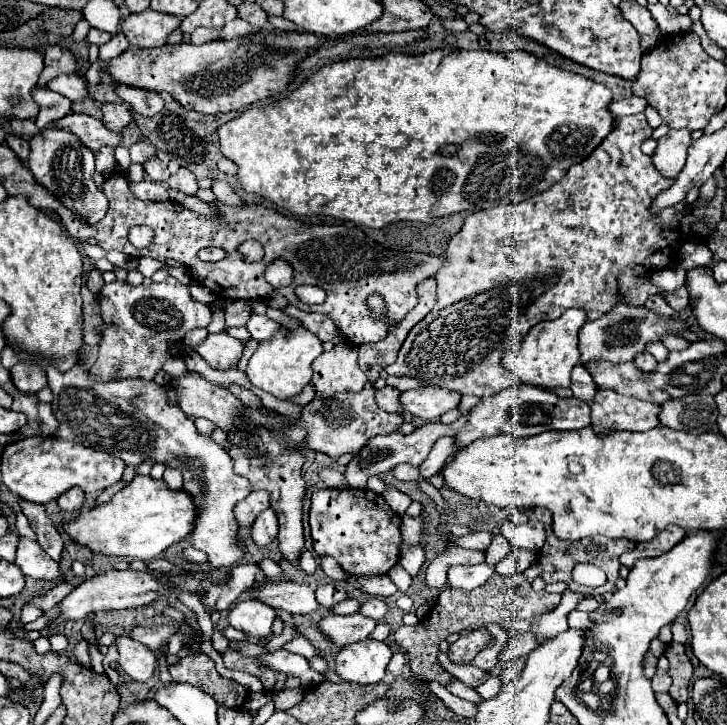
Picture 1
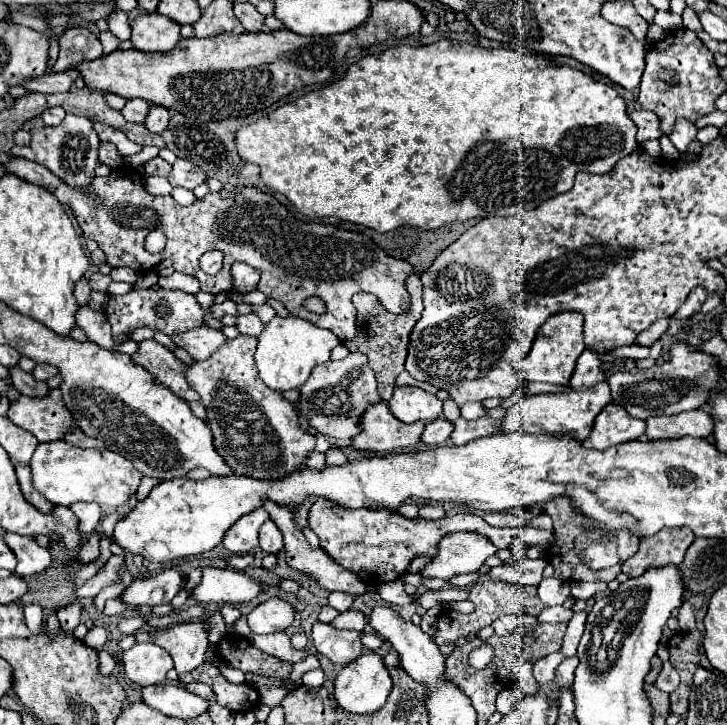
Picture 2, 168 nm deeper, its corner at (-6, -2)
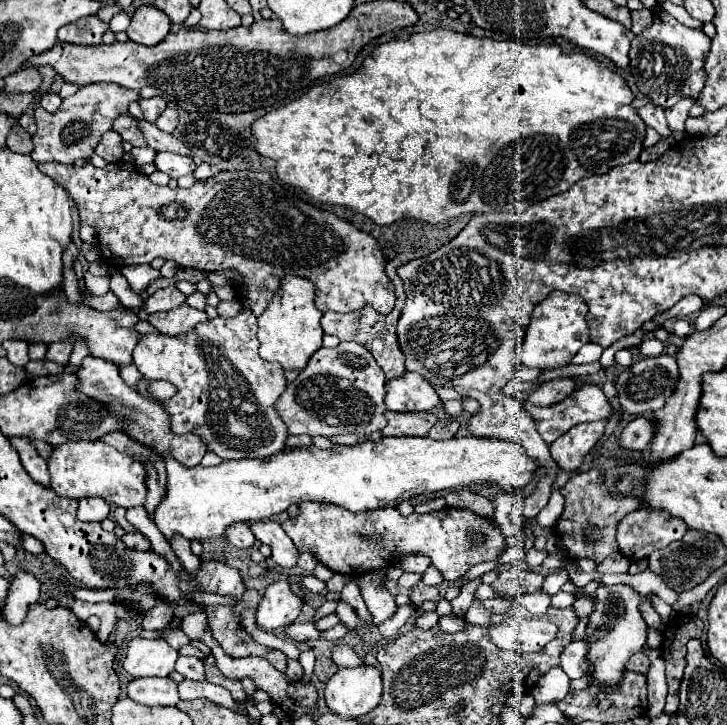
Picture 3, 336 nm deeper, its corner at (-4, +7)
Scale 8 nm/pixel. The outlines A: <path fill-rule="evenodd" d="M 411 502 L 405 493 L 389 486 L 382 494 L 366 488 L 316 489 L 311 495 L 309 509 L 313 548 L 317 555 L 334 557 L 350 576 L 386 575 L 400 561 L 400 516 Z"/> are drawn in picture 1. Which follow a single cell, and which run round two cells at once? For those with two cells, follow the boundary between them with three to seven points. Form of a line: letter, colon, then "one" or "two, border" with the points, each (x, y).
A: two, border (382, 494), (381, 496), (386, 504), (400, 515)

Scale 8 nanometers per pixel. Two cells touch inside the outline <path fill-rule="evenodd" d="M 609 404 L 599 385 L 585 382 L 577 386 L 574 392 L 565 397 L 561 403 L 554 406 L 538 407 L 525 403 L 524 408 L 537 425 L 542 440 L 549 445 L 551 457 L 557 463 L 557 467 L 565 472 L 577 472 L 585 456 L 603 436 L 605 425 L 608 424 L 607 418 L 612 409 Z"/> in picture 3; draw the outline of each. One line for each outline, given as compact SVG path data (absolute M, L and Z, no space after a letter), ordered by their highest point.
M585 382L583 385L577 386L574 392L565 397L561 403L554 404L554 406L538 407L525 403L524 408L533 418L534 424L537 425L542 440L546 444L551 445L555 440L560 439L560 436L565 435L565 432L569 431L570 428L577 427L577 424L595 422L596 420L607 420L612 409L609 404L608 399L605 398L605 394L599 385Z
M608 420L584 422L570 428L560 439L549 445L551 457L565 472L577 472L596 442L603 436Z

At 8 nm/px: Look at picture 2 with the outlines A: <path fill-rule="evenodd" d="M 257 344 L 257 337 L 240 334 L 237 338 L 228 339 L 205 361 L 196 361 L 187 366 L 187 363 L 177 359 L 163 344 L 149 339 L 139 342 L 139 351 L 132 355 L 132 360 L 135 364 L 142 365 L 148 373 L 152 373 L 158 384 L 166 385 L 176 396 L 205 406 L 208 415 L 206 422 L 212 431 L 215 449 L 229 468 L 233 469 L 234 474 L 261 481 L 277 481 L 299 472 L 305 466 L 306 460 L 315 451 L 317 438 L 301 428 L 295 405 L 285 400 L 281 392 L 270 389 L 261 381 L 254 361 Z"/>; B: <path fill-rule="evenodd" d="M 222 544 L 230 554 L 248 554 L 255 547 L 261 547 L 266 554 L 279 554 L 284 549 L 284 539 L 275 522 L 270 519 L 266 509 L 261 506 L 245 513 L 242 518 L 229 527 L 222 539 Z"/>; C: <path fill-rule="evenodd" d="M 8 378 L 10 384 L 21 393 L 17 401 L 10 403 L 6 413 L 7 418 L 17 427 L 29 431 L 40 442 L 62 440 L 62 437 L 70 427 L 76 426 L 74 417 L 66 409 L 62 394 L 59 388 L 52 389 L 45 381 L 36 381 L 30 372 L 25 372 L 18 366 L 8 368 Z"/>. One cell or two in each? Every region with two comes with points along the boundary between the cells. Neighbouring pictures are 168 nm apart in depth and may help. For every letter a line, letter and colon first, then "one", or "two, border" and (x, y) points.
A: two, border (188, 366), (184, 371), (187, 383), (199, 395), (199, 399), (202, 402)
B: two, border (269, 517), (258, 530), (258, 546)
C: two, border (49, 389), (48, 393), (42, 397), (21, 396)

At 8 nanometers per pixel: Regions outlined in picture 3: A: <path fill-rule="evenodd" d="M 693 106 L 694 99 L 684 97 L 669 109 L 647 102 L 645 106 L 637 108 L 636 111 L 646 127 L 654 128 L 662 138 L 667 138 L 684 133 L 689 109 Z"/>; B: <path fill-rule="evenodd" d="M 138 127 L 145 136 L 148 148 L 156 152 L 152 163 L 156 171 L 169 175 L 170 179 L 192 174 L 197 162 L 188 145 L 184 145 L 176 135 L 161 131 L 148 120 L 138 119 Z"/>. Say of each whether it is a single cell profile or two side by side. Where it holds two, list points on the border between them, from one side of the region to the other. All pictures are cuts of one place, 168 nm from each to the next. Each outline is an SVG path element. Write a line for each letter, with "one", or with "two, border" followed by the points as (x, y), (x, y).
A: two, border (664, 109), (666, 124), (675, 134)
B: two, border (156, 152), (162, 150), (173, 151), (190, 156), (193, 159)

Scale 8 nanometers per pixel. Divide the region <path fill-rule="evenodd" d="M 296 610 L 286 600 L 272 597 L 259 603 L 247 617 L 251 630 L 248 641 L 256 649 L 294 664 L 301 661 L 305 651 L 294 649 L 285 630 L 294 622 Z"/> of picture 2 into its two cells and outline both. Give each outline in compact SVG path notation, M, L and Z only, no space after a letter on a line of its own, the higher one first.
M272 597L259 603L247 617L251 633L257 635L285 631L294 621L296 610L286 600Z
M276 631L267 635L251 633L248 641L256 649L260 649L260 651L264 651L274 657L279 657L279 659L289 661L291 664L298 663L305 656L305 651L299 651L291 646L290 636L285 631Z

